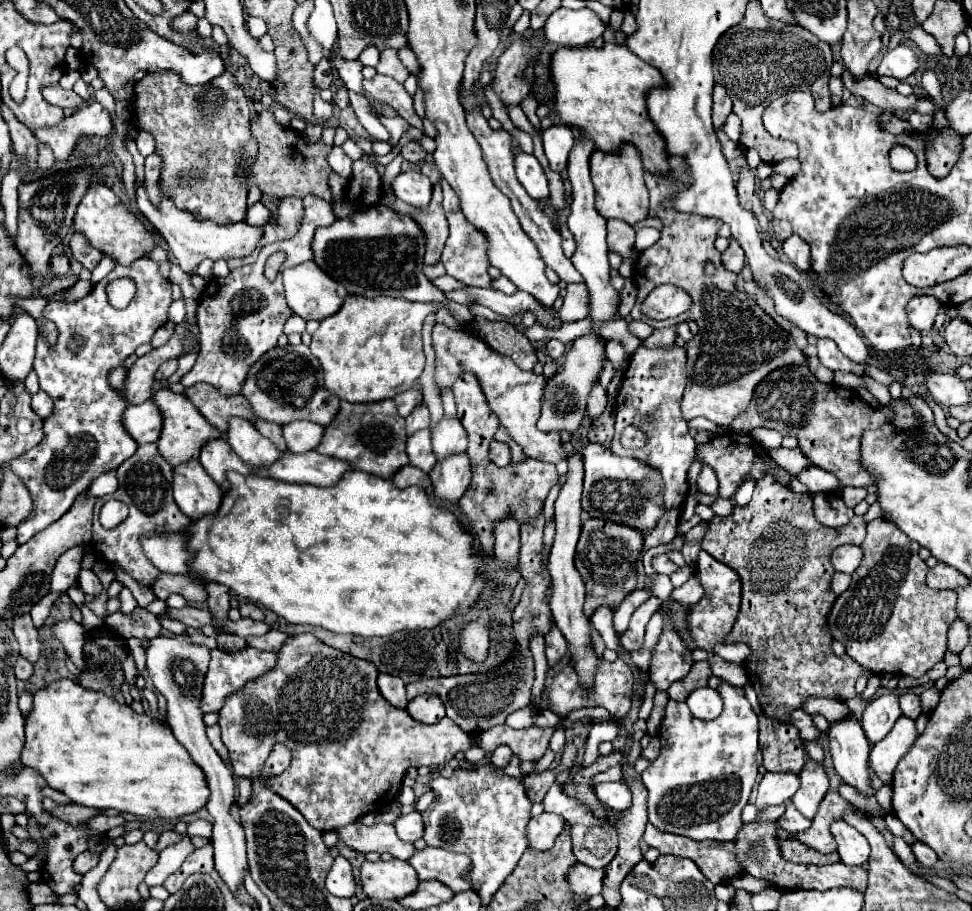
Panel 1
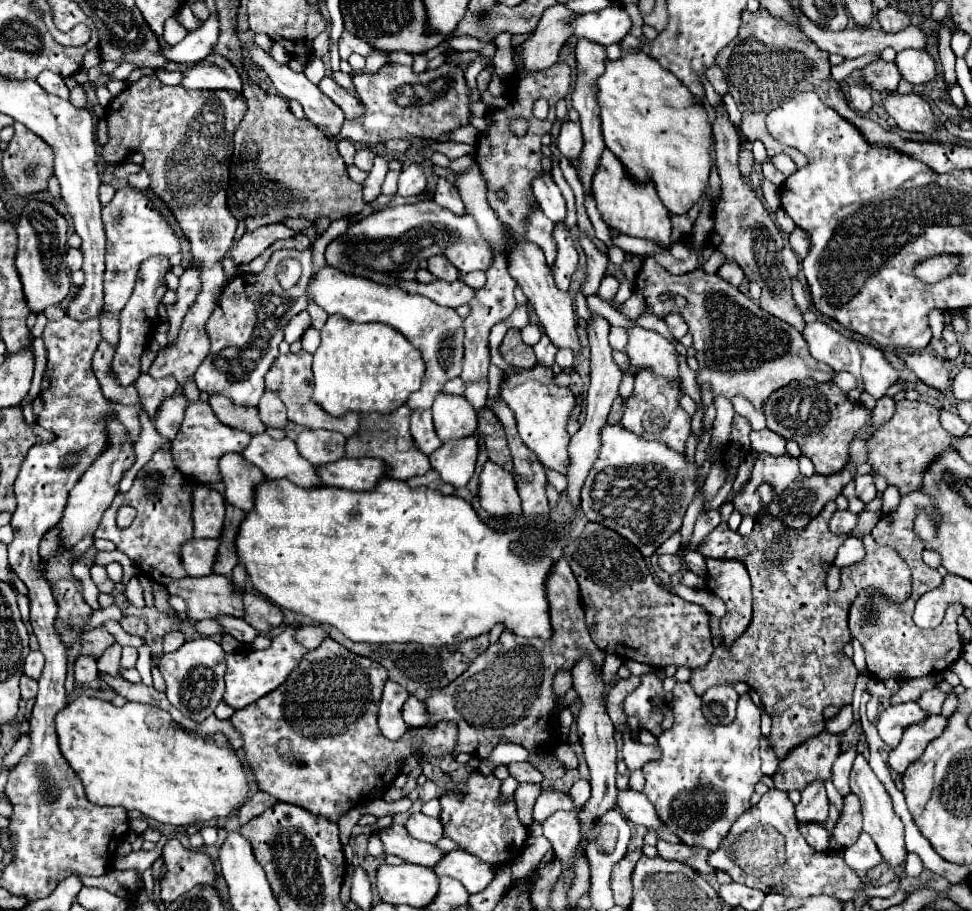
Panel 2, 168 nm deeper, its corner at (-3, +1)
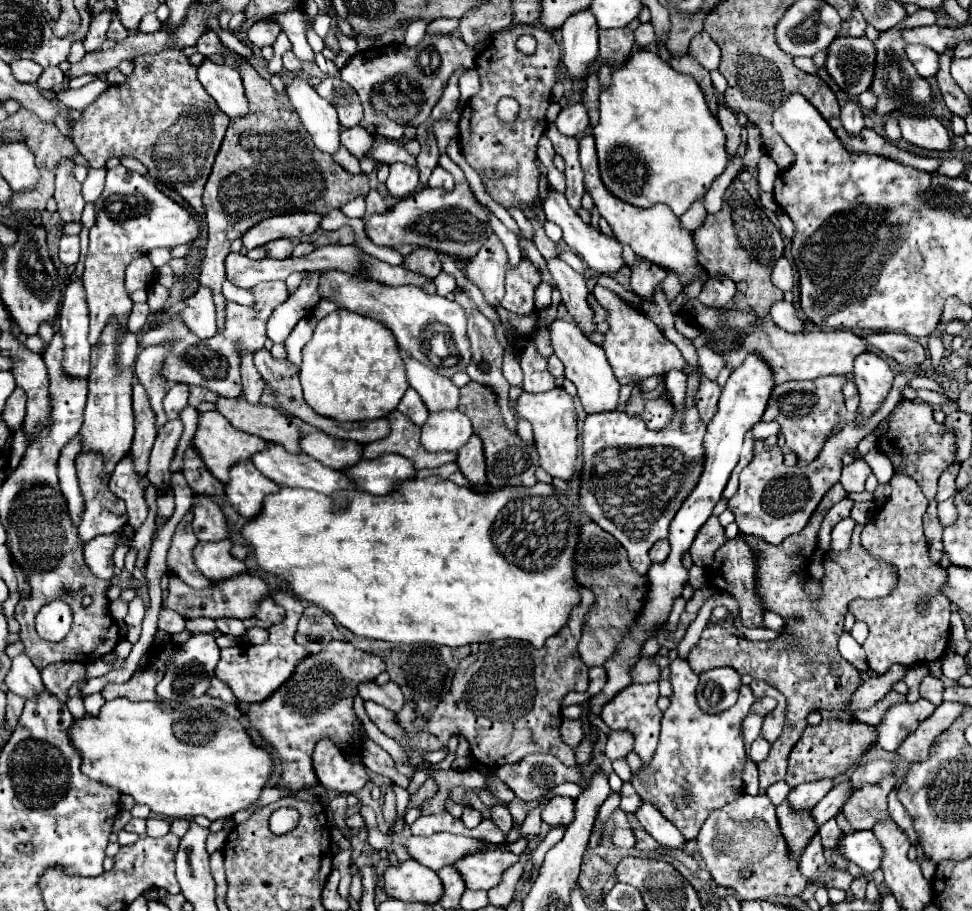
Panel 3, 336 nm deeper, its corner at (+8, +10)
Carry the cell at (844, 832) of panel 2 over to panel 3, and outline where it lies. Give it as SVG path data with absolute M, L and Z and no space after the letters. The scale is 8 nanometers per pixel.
M886 776L880 784L864 786L856 790L848 802L842 806L844 816L856 830L872 828L880 820L890 820L888 814L888 794L896 786L894 776Z

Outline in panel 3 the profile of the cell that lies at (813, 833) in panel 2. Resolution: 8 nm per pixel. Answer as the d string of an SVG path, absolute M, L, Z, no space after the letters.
M816 834L808 848L804 850L800 858L800 872L810 884L826 886L826 888L838 888L838 884L850 884L852 876L846 870L838 870L830 864L826 864L824 848L820 844L820 836Z

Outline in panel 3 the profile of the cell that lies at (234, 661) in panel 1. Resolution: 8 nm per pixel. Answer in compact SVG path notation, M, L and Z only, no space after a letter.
M276 586L276 590L272 592L272 600L276 600L284 610L286 610L286 618L284 622L278 626L270 626L270 638L268 642L254 646L254 644L238 644L232 648L222 648L222 658L216 666L216 676L224 682L228 682L228 686L232 688L232 692L236 694L236 698L240 702L248 702L248 704L256 704L262 700L268 700L278 688L280 684L286 684L288 678L292 678L296 666L304 660L304 656L308 656L306 648L298 646L294 642L294 634L296 634L296 624L302 616L304 604L284 586Z

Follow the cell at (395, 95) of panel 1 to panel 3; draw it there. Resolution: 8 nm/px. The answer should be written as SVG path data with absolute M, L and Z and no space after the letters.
M426 34L414 48L384 44L362 50L340 70L340 78L360 94L364 106L364 120L360 126L386 140L398 140L404 134L404 126L420 126L430 116L450 76L466 62L474 62L476 54L478 50L468 46L460 36Z

